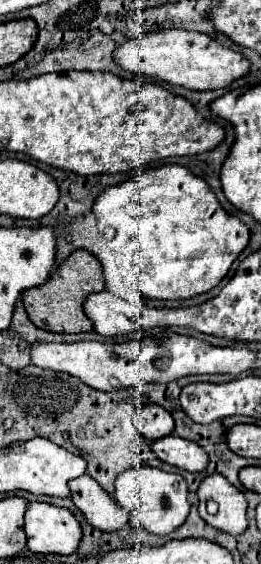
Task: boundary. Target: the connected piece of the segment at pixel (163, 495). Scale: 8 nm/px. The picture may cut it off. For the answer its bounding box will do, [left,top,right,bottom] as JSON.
[114,465,190,535]

